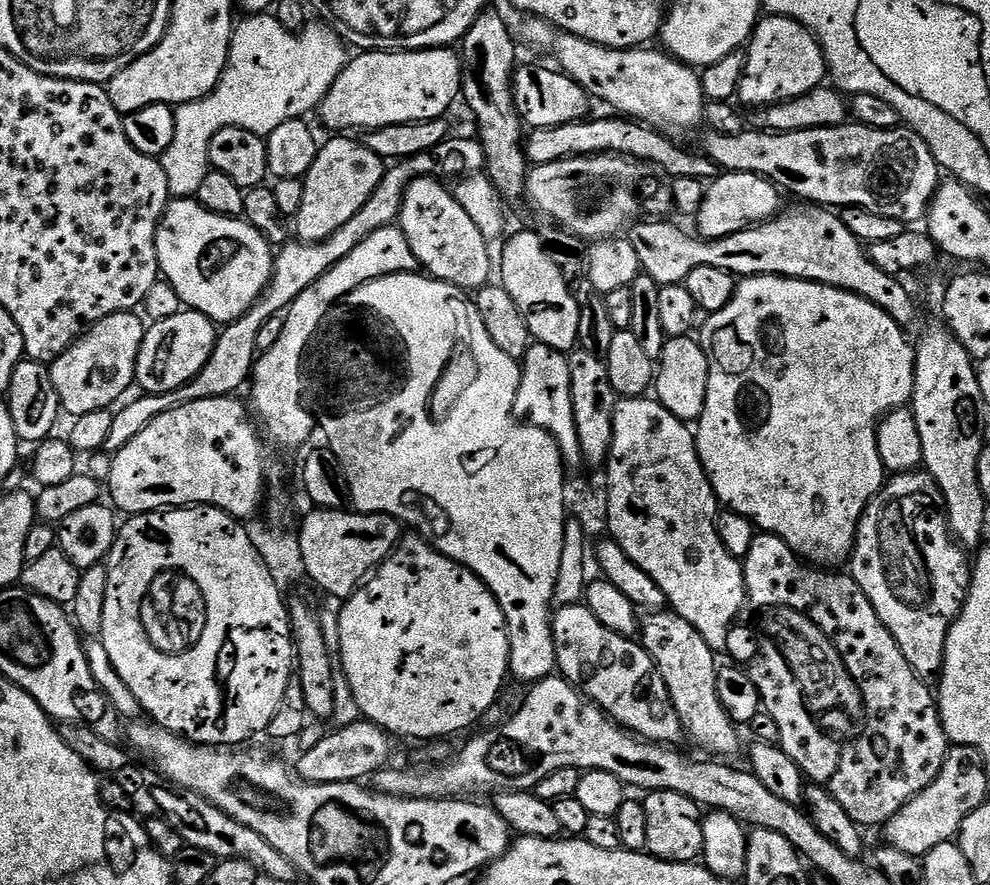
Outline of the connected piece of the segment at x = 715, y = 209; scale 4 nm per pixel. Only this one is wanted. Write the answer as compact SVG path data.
M724 172L707 185L700 213L694 217L694 224L705 241L721 240L743 228L771 220L781 211L781 189L762 176L745 172Z

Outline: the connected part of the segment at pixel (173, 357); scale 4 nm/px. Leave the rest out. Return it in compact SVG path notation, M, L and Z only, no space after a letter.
M181 310L170 318L155 321L145 331L138 354L135 383L138 388L140 384L139 391L157 396L186 386L206 366L216 345L217 335L217 325L201 312Z

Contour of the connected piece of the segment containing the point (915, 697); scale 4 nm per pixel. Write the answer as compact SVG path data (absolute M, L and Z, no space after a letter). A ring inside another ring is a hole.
M758 534L754 538L754 542L750 546L750 554L744 556L742 563L744 565L746 608L749 613L752 611L752 628L757 632L756 648L760 651L760 657L752 665L747 665L746 671L758 690L763 711L768 712L770 718L774 718L774 722L778 722L780 731L778 746L783 752L790 754L790 758L794 758L800 771L813 785L825 788L839 802L842 810L846 810L850 814L850 818L855 824L882 826L887 820L894 818L894 814L898 814L898 810L902 810L902 806L906 806L908 800L913 800L915 796L922 794L922 790L926 790L926 786L930 786L930 782L934 782L934 778L938 778L938 770L942 770L944 760L948 757L950 741L940 721L938 700L933 689L931 692L928 689L929 685L914 674L914 670L910 666L910 662L906 662L898 642L894 642L890 630L886 630L886 626L878 618L870 598L866 598L866 594L851 574L835 576L837 574L835 571L809 566L792 551L790 546L786 546L786 542L782 542L782 538L767 534ZM836 659L840 659L844 663L844 672L856 683L860 696L838 696L836 698L820 696L820 687L823 686L824 680L812 669L812 664L818 663L819 660L828 664L831 660Z

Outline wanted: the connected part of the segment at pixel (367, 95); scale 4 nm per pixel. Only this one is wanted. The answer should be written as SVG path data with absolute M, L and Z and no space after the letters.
M422 48L419 52L366 52L353 55L338 74L334 86L318 109L318 117L332 134L348 134L351 128L375 130L388 124L416 124L419 120L438 120L461 95L462 60L447 48Z

